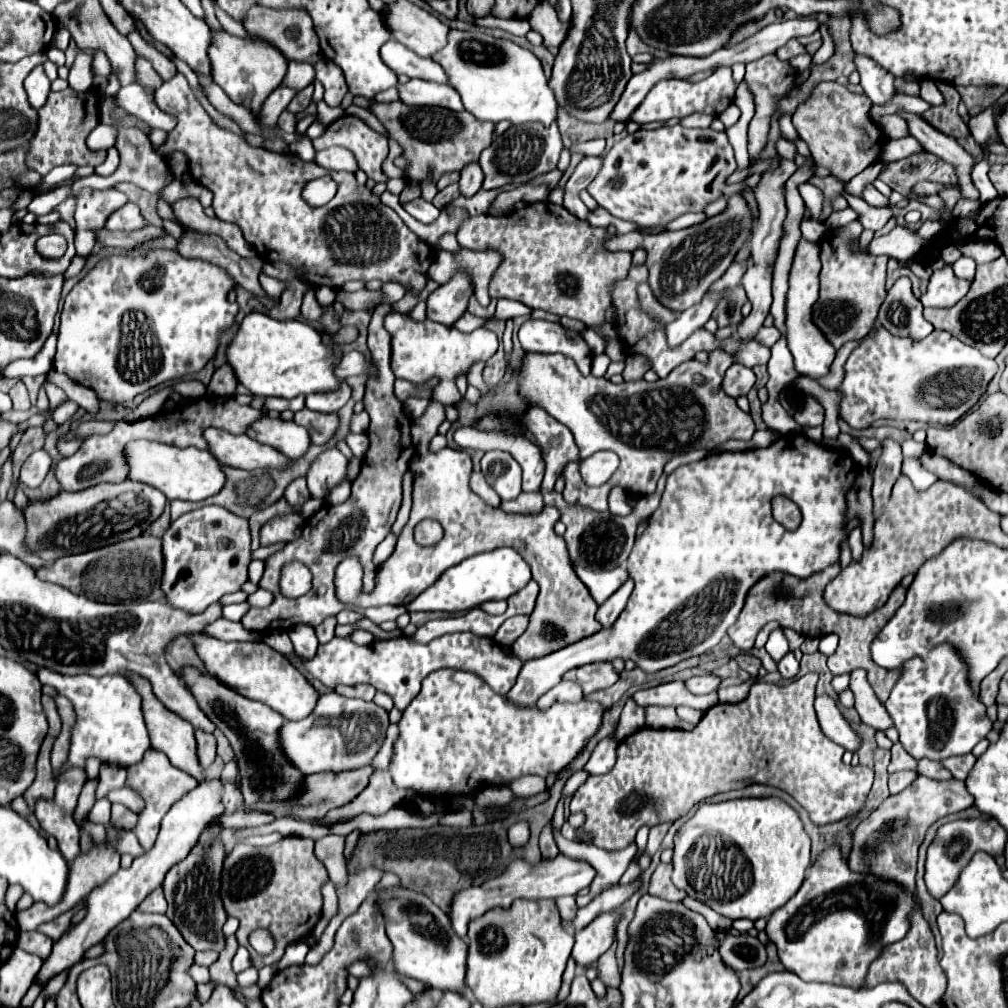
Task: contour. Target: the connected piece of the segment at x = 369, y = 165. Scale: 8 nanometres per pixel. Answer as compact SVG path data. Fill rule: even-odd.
M345 115L331 123L319 139L313 139L313 147L317 151L341 145L355 153L359 169L367 173L369 179L375 183L385 183L387 177L381 171L381 163L387 157L387 139L385 135L371 129L359 117Z

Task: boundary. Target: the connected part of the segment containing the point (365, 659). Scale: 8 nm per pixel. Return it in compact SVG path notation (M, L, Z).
M447 633L429 643L419 643L413 637L399 635L387 641L375 641L373 645L355 645L349 639L335 637L327 645L319 645L313 659L301 659L301 663L329 689L335 689L337 685L371 683L377 691L387 693L399 711L403 711L419 695L421 681L435 669L451 667L473 671L483 677L495 693L507 695L515 685L519 669L523 667L523 661L517 655L507 653L491 637L481 637L475 633Z

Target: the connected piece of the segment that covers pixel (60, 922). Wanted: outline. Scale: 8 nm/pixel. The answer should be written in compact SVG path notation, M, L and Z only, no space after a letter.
M77 905L77 907L73 907L73 909L65 911L65 913L61 913L57 919L53 919L53 921L49 921L49 923L39 925L39 927L37 927L37 931L39 931L39 933L45 933L45 935L49 935L51 939L59 939L59 937L65 933L65 929L69 927L71 917L77 913L77 909L79 909L79 907L81 907L81 905Z

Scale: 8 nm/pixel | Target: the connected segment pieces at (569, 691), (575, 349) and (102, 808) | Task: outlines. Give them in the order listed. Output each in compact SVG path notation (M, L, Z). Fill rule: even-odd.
M561 681L553 689L549 689L545 695L541 695L537 705L539 705L539 709L547 709L547 705L551 705L555 701L571 701L571 703L575 703L581 697L583 697L583 691L581 691L581 685L577 681Z
M529 319L519 329L519 341L527 353L561 353L571 357L583 375L591 373L591 349L579 333L567 331L559 323Z
M99 799L91 813L89 813L89 821L91 823L101 823L101 825L109 825L109 809L111 809L111 803L107 799Z

